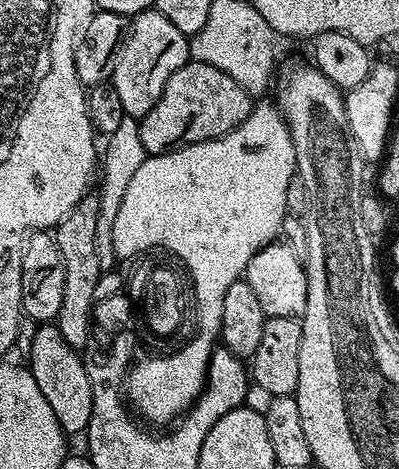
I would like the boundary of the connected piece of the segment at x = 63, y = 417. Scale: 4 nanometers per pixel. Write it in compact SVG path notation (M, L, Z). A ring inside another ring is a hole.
M55 325L38 326L33 340L29 343L29 360L27 366L31 377L35 377L35 385L43 392L43 398L55 413L55 421L59 421L61 430L66 436L73 437L86 430L91 421L91 381L87 381L87 369L82 352L78 348L67 345L63 333Z

